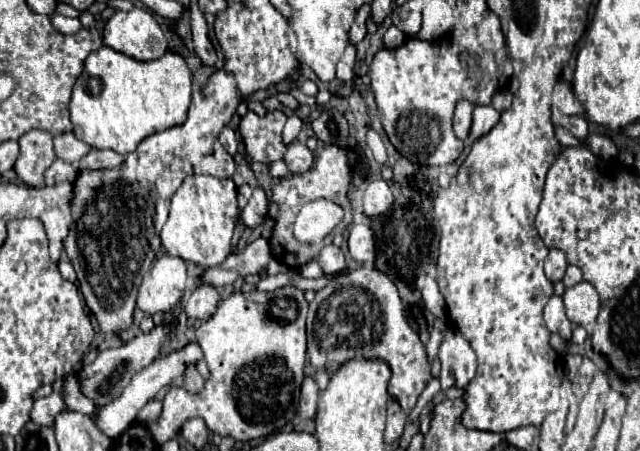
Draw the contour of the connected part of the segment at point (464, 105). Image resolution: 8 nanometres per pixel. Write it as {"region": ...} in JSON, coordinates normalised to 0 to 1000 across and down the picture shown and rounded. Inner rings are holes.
{"region":[[[719,224],[713,233],[713,251],[709,251],[709,295],[716,308],[728,308],[734,295],[734,277],[738,277],[738,228],[731,224]]]}

